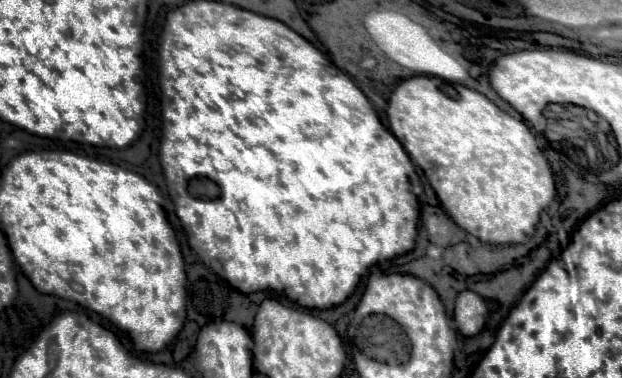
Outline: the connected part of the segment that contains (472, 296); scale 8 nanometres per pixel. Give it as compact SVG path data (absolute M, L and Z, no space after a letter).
M473 290L459 292L455 300L455 324L461 334L477 336L485 326L485 316L487 316L487 304L477 292Z

